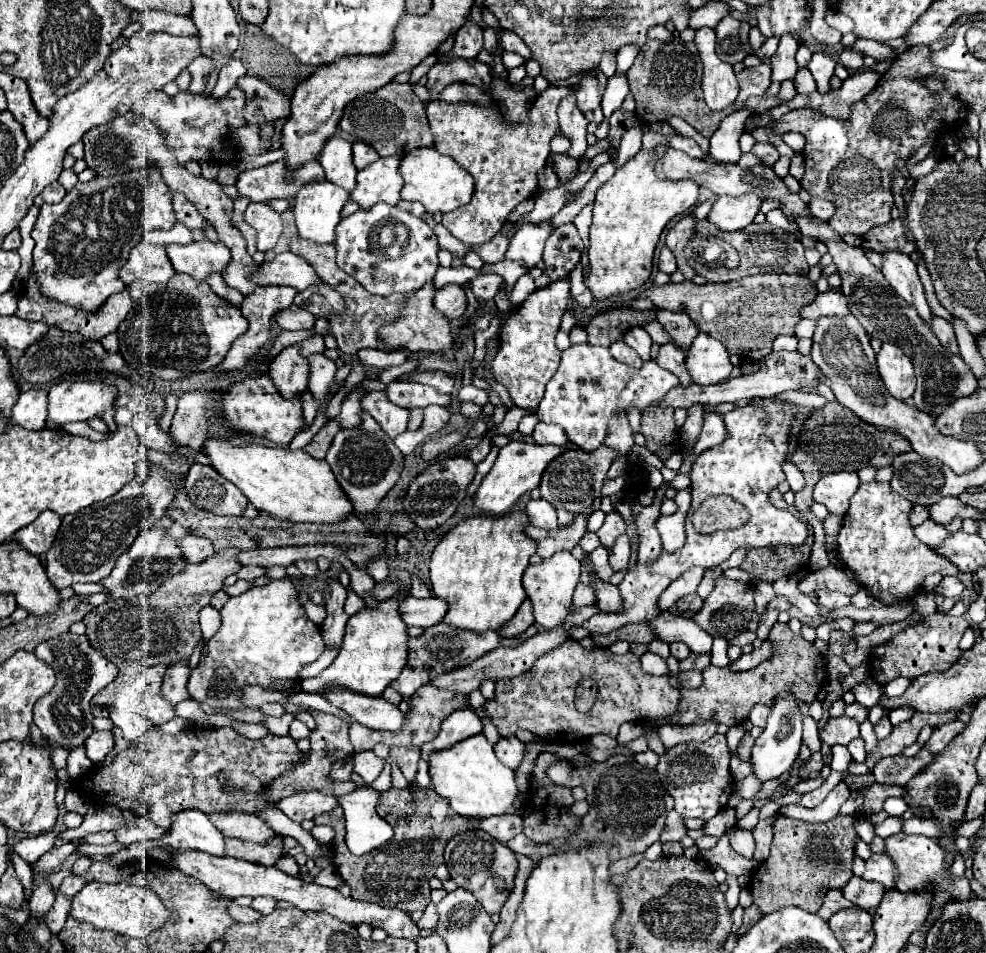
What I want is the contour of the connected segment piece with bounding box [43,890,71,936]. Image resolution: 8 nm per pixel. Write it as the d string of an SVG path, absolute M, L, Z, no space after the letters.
M57 890L57 904L53 906L53 912L49 912L43 917L43 920L47 920L47 928L53 932L53 936L59 936L65 920L67 920L67 912L69 912L69 904L71 904L71 898L69 896L63 896L63 892Z

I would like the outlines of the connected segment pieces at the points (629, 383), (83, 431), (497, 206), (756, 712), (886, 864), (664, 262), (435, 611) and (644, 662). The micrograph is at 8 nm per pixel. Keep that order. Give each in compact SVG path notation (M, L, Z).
M577 344L563 352L555 376L547 382L545 396L537 408L537 418L541 422L559 424L573 444L585 452L595 452L603 444L613 416L627 412L629 408L643 412L657 406L659 400L663 400L663 396L677 384L677 376L663 370L655 360L643 362L641 368L631 368L617 362L609 348Z
M71 422L71 424L65 426L65 430L71 432L71 434L79 434L79 436L83 436L83 438L89 438L89 440L93 440L93 442L101 442L101 440L109 438L109 432L95 432L95 430L89 428L85 422Z
M549 86L535 98L529 112L529 124L505 128L499 116L491 110L475 108L473 104L427 104L427 118L431 132L435 134L435 148L441 154L449 154L459 166L463 166L475 178L475 194L469 204L443 214L441 224L457 240L470 246L491 240L503 226L509 212L523 200L537 192L537 170L545 166L549 156L551 136L563 135L559 128L557 110L570 87Z
M755 704L749 712L749 720L755 724L755 726L765 726L765 720L767 720L767 714L769 714L769 708L765 704Z
M871 854L871 858L865 864L867 864L867 870L863 874L865 880L879 882L885 886L885 890L895 888L897 868L895 868L895 862L887 854Z
M665 246L661 248L661 256L659 256L659 270L665 272L665 274L673 274L677 270L677 264L675 264L675 256L671 254L671 250Z
M405 596L399 604L399 614L407 626L421 626L429 628L443 620L447 612L447 604L441 598L413 598Z
M646 652L640 657L641 667L645 672L654 676L669 675L666 661L651 652Z

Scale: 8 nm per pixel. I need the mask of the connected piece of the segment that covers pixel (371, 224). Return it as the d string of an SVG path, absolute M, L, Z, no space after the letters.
M375 204L369 210L357 210L355 214L341 218L341 222L337 224L335 248L337 248L337 266L347 274L351 274L367 292L379 296L387 296L393 292L403 294L417 292L419 288L423 288L423 284L433 282L435 272L439 268L437 236L427 226L427 222L389 204Z

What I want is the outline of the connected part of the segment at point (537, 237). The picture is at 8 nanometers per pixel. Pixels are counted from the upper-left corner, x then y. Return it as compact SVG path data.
M543 222L539 226L523 224L523 228L519 228L519 232L511 238L511 244L505 252L505 260L519 262L527 270L531 270L541 260L543 244L549 234L551 234L549 222Z

